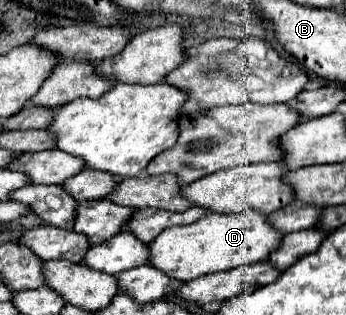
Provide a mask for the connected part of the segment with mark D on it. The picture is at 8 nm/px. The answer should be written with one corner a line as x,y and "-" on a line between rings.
240,212
230,216
204,214
190,226
172,226
160,232
148,246
148,264
178,282
190,282
198,276
232,270
238,266
262,262
278,246
280,234
260,212

